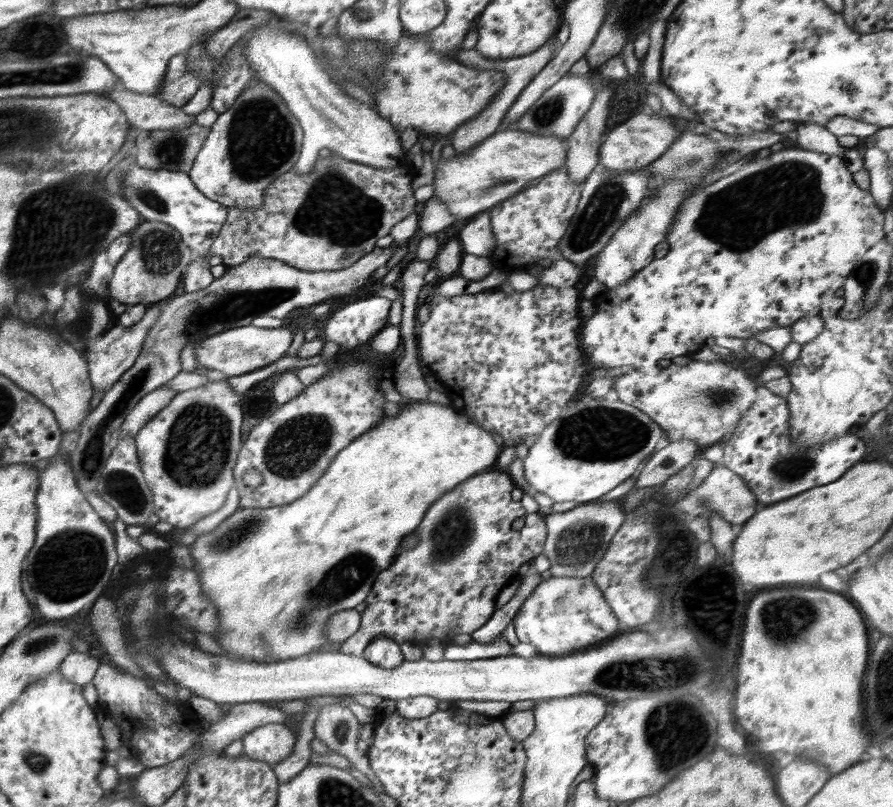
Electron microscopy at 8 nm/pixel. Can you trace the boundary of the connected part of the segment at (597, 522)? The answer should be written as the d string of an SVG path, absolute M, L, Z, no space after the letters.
M621 498L604 503L579 503L566 512L553 512L545 517L547 539L542 554L552 567L552 577L584 578L592 576L602 560L614 533L624 522L626 514L620 506Z

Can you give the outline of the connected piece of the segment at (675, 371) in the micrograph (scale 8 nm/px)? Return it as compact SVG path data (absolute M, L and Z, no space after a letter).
M712 360L712 362L690 361L687 365L677 366L673 363L660 364L651 372L634 369L626 374L609 370L614 375L614 390L618 393L618 400L635 406L646 413L653 422L656 422L665 432L670 442L688 438L695 440L698 446L711 446L722 442L726 434L733 434L740 417L744 416L746 409L754 403L758 396L754 379L745 372L733 366L727 360Z

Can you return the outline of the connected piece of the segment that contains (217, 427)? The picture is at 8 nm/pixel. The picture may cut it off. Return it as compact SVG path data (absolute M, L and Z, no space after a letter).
M226 380L211 381L176 394L137 431L134 437L137 455L145 482L153 494L154 514L160 521L169 522L175 528L184 528L222 508L230 490L235 487L232 468L243 444L240 429L244 420L242 403L241 397L228 386Z

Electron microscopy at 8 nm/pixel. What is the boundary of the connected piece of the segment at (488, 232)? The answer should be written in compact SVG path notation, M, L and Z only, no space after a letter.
M480 213L472 220L467 220L459 242L462 242L464 253L489 256L496 248L496 239L491 228L489 213Z

